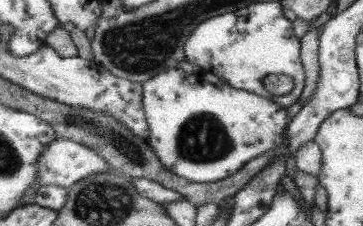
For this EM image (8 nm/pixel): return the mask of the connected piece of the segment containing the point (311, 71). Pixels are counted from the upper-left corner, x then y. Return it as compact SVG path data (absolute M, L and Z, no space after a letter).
M311 28L303 37L300 38L300 58L304 67L305 85L297 107L287 108L287 117L293 120L293 117L299 112L299 107L309 102L318 84L320 65L318 62L318 49L320 44L318 28Z

